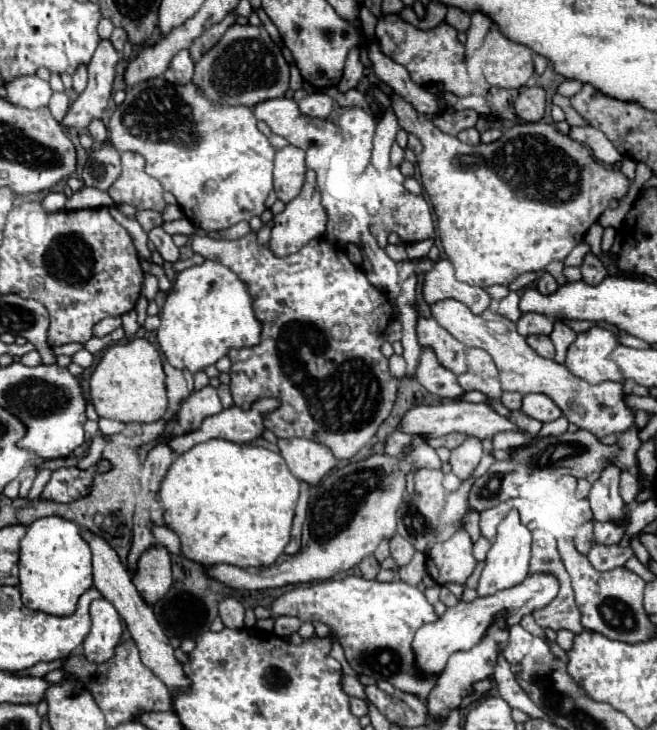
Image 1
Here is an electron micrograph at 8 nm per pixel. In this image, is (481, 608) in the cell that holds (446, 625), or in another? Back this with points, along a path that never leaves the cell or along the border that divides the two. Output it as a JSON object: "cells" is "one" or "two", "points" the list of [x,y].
{"cells":"one","points":[[454,629]]}

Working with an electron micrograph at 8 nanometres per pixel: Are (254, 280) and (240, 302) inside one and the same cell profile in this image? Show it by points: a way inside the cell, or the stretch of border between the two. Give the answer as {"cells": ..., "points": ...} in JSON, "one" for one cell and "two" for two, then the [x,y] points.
{"cells":"two","points":[[229,269],[238,275],[240,281],[246,286],[247,292],[250,293],[251,300],[253,301],[252,309],[259,323]]}

